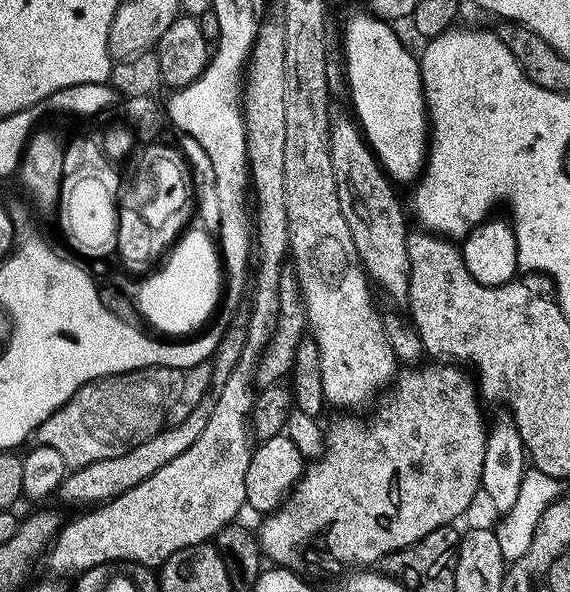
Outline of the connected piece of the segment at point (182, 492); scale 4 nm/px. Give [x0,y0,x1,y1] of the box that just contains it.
[47,21,289,574]

